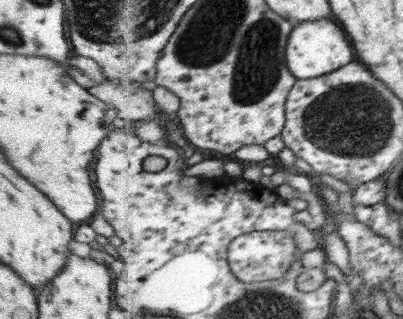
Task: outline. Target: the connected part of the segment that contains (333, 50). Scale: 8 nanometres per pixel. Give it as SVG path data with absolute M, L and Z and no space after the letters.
M321 20L321 22L303 22L295 24L290 34L286 48L287 66L299 80L315 79L325 74L335 72L343 66L347 66L355 60L353 48L345 36L345 30L341 30L335 22Z

